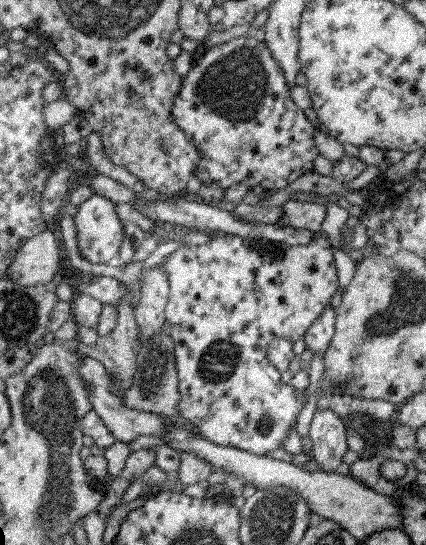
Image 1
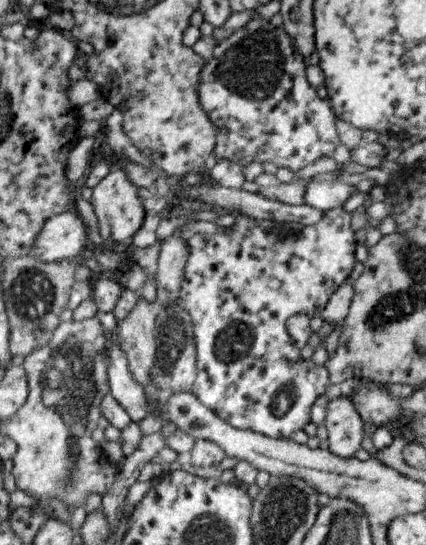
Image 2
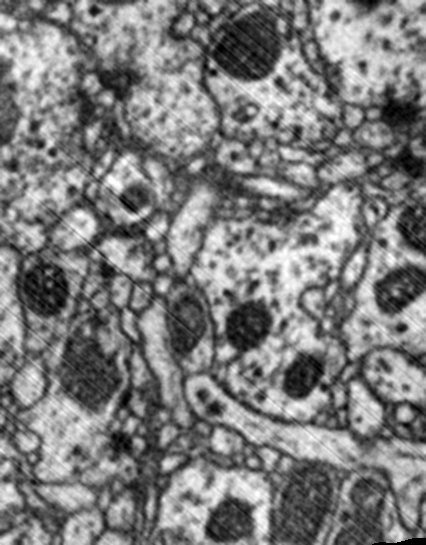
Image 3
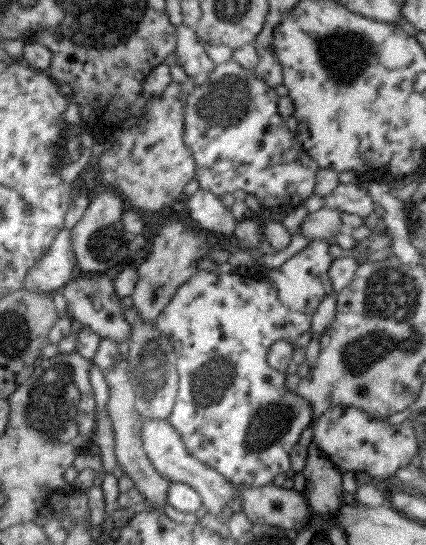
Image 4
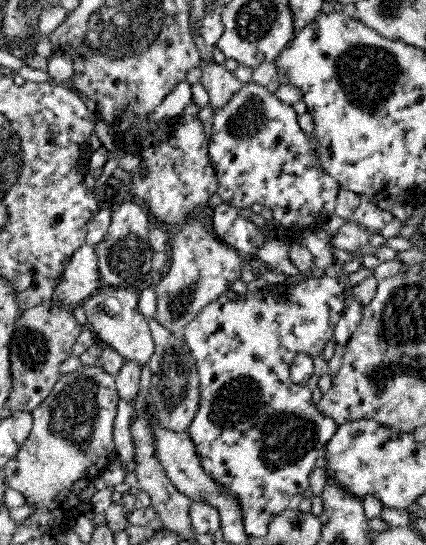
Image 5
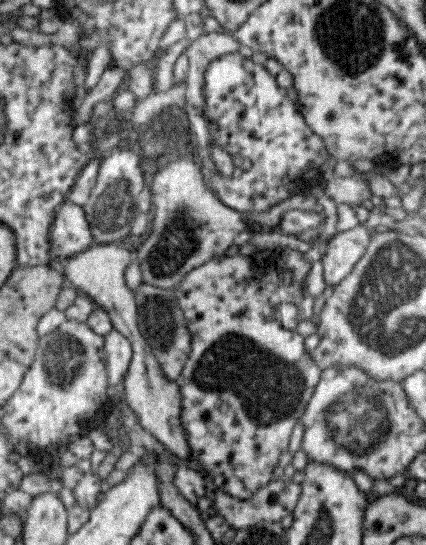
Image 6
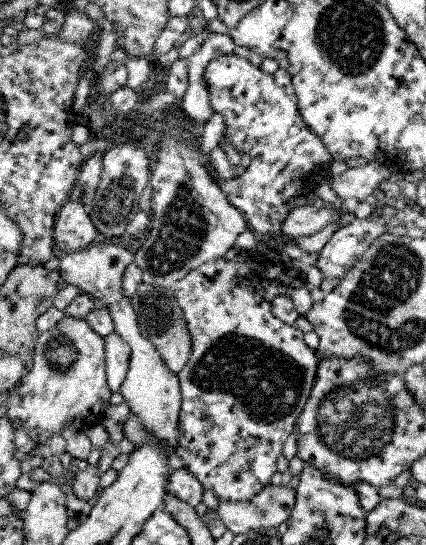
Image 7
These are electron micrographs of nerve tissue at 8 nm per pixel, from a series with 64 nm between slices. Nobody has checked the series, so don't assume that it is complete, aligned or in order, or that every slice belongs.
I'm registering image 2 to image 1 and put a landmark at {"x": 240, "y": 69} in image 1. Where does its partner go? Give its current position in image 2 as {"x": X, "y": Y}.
{"x": 257, "y": 51}

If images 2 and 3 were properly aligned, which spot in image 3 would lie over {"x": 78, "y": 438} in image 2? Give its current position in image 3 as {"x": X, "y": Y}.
{"x": 99, "y": 430}

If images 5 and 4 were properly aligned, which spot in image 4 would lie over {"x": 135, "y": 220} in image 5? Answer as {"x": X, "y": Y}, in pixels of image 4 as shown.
{"x": 113, "y": 203}

